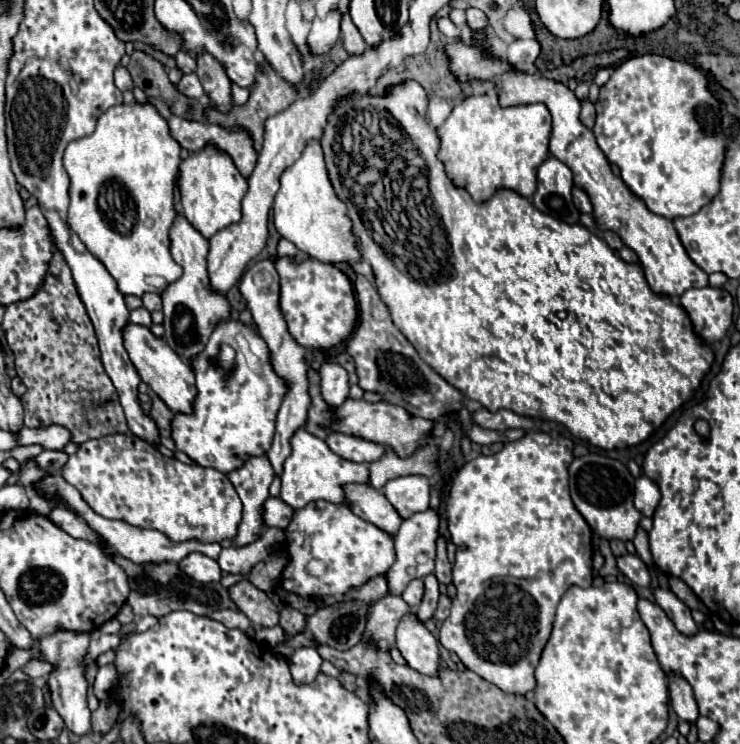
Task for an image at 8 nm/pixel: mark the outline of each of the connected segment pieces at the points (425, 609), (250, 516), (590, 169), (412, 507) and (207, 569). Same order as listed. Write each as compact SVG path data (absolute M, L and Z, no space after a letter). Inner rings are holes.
M434 574L424 576L424 584L426 584L424 600L422 600L422 604L420 604L418 612L416 612L416 616L418 616L422 622L426 622L428 618L434 616L434 610L436 610L436 606L438 606L438 596L440 596L440 594L438 594L438 580L436 580Z
M262 454L260 458L248 458L244 466L240 466L240 470L232 470L232 474L226 476L234 484L244 506L238 534L234 538L234 548L242 548L256 542L266 530L266 522L262 516L264 502L270 498L268 486L274 478L274 470L266 454Z
M460 40L450 42L446 46L446 54L450 58L450 68L458 80L472 80L472 78L494 80L500 90L502 106L534 104L534 102L544 102L548 106L548 110L552 114L552 136L550 136L552 156L558 158L560 162L564 162L572 170L574 184L580 186L582 190L586 190L586 194L590 196L590 202L594 206L594 218L596 218L598 226L602 230L616 232L622 238L622 242L638 254L646 280L654 294L670 296L676 300L690 288L708 286L708 274L704 270L700 270L688 258L688 254L676 234L676 228L672 226L672 220L650 212L644 206L644 202L640 198L636 198L618 176L612 174L604 152L598 148L598 144L594 140L594 134L578 118L580 102L574 96L574 92L570 92L564 84L514 70L508 62L494 58L490 52L466 46Z
M424 476L394 478L384 486L384 496L390 500L390 504L402 518L408 518L428 508L430 486Z
M192 552L188 554L182 562L180 568L194 580L198 582L220 582L222 580L222 570L218 566L218 562L214 558L208 558L206 554L200 552Z

